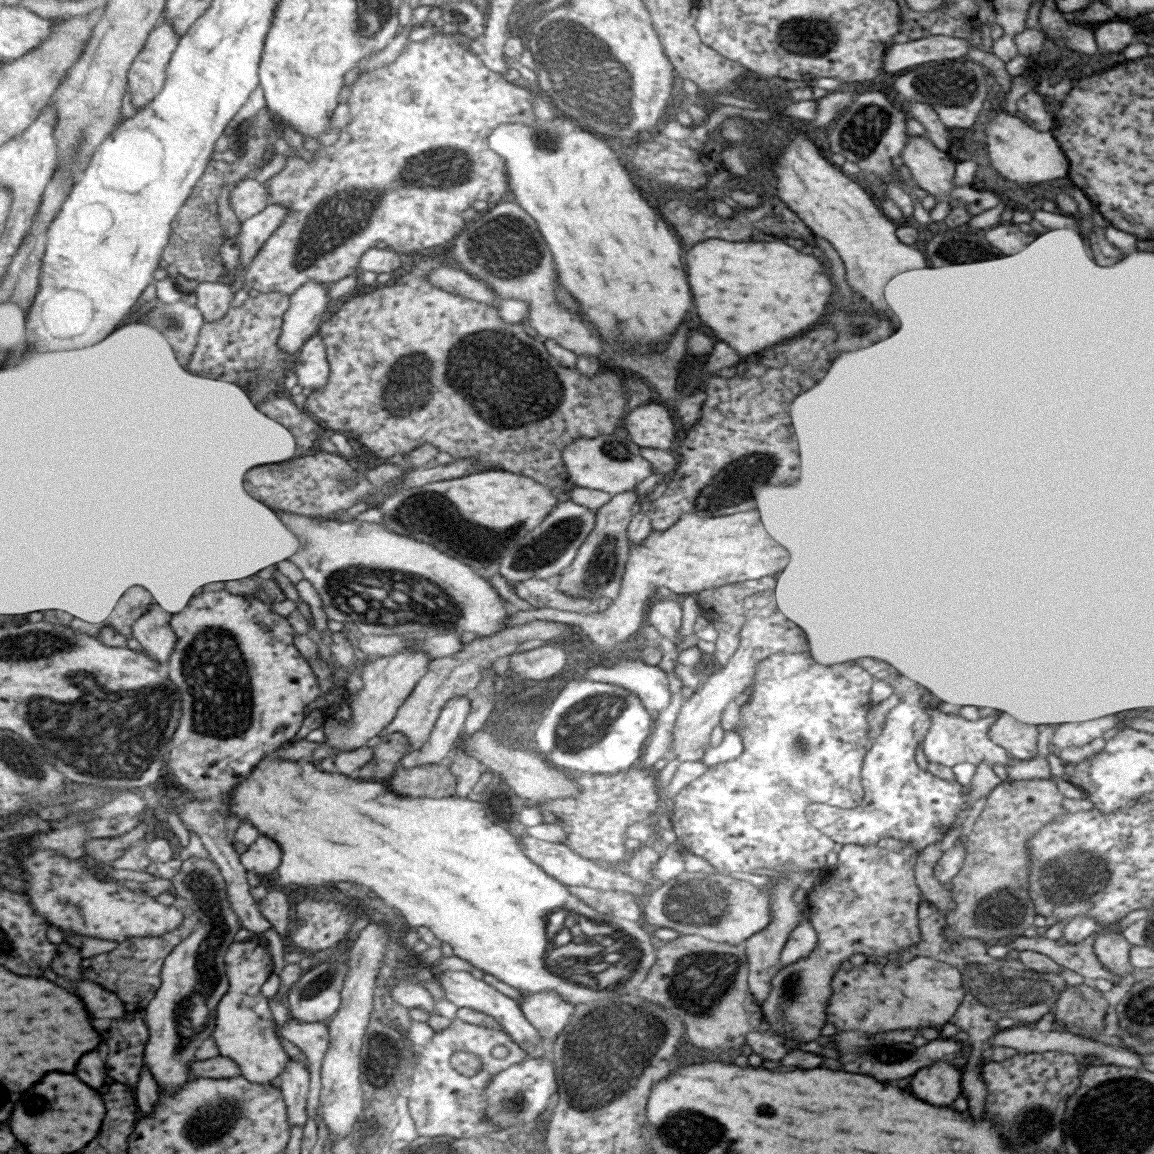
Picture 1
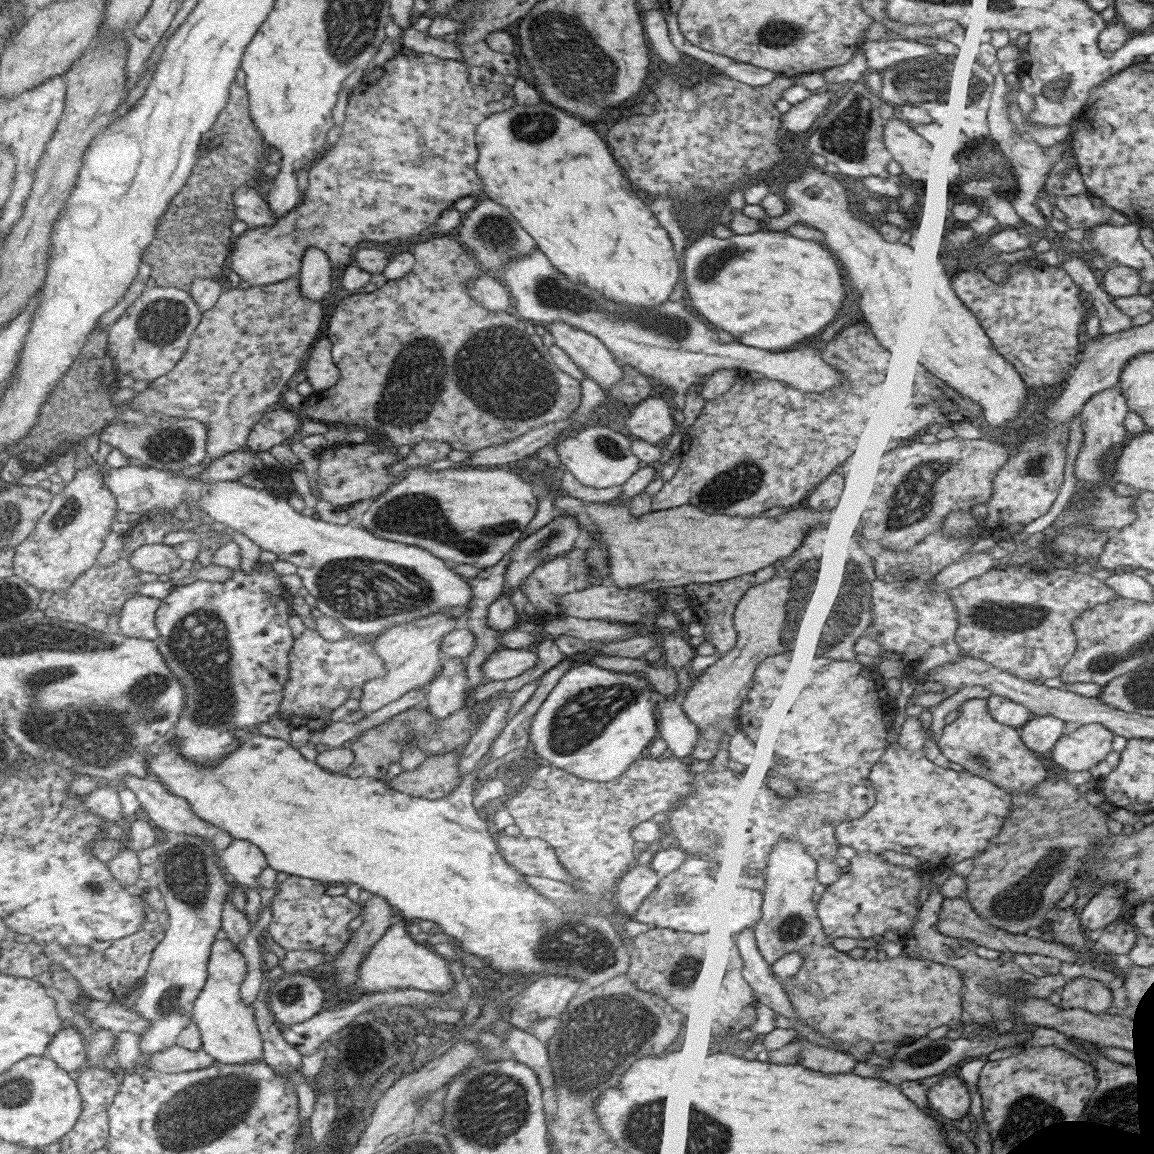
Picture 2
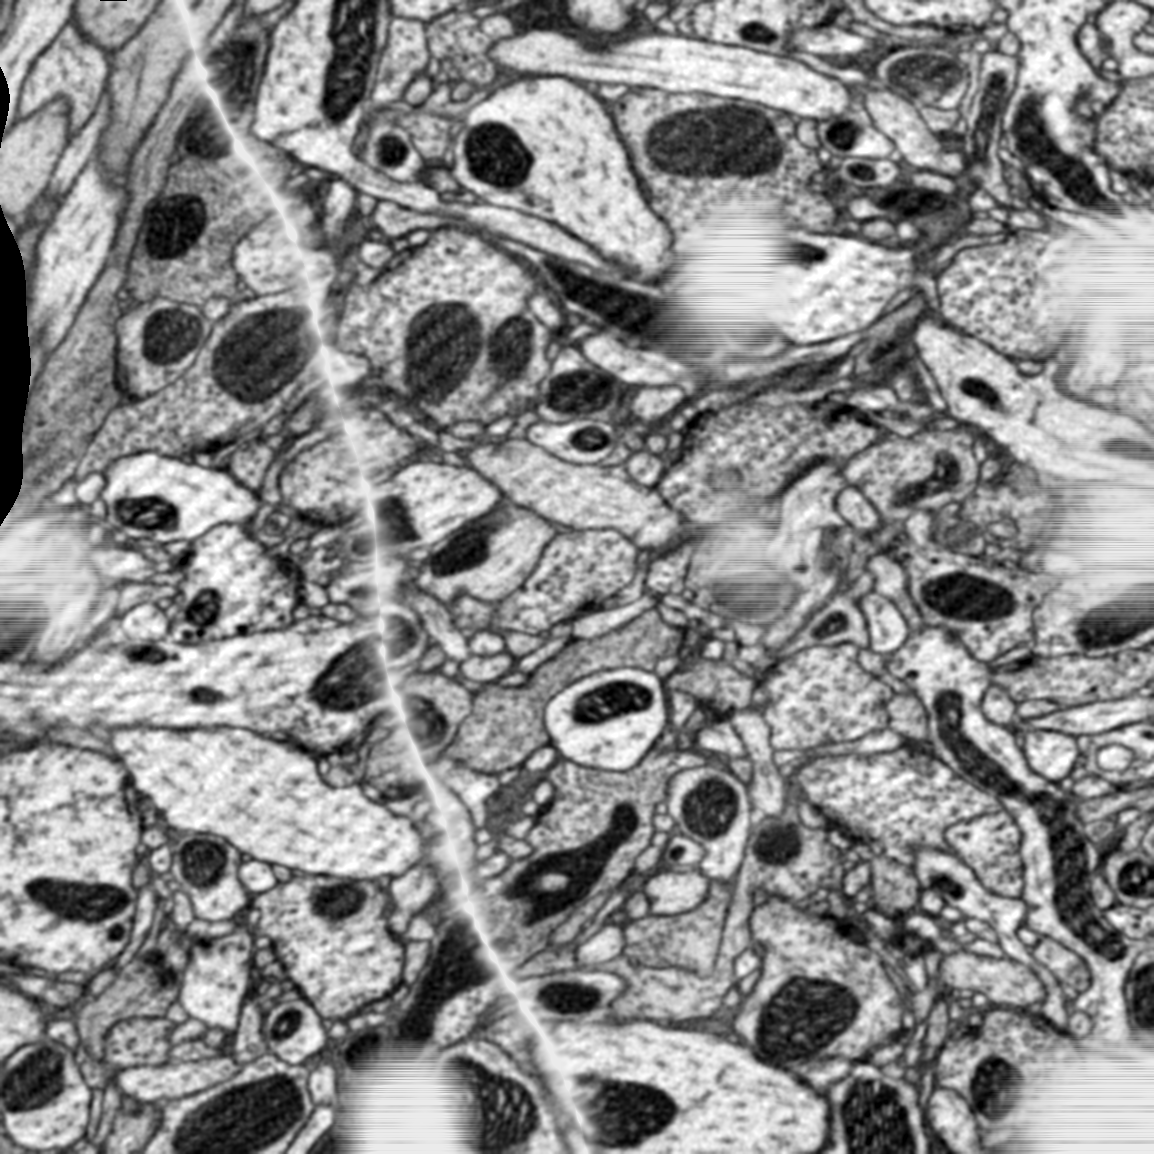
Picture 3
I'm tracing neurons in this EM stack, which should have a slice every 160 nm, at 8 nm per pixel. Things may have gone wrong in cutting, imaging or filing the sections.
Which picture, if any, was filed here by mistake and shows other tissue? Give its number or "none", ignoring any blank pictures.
none

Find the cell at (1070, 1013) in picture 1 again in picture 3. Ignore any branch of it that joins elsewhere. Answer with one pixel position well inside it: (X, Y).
(1069, 969)

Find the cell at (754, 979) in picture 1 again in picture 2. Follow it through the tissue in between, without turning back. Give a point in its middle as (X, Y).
(898, 1000)

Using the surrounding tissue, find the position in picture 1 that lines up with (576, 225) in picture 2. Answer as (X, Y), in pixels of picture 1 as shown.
(587, 228)

